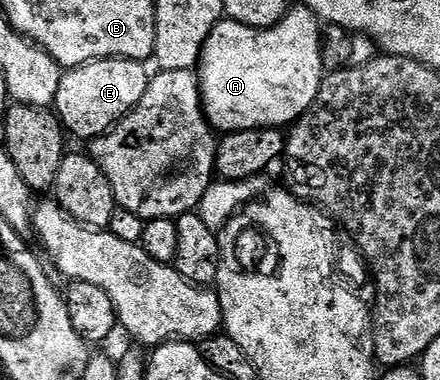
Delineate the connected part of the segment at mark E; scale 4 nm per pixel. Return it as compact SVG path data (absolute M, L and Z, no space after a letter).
M98 59L80 67L64 70L59 76L55 97L54 114L58 115L59 122L68 136L76 135L79 139L94 141L100 135L107 134L116 123L120 123L126 115L145 97L145 89L149 82L146 66L132 59Z

